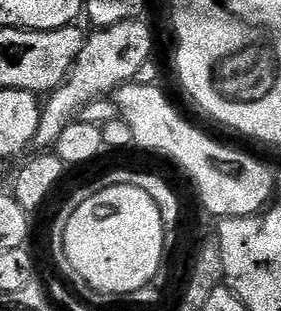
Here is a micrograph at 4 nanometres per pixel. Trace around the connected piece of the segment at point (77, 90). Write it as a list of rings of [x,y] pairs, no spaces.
[[[130,18],[121,24],[113,24],[95,28],[86,35],[81,52],[68,72],[67,78],[51,91],[42,103],[39,116],[39,127],[35,133],[34,145],[40,151],[47,152],[55,145],[55,141],[65,132],[70,122],[80,117],[80,111],[93,101],[106,99],[126,82],[138,79],[143,65],[151,58],[155,50],[155,38],[149,27],[139,18]]]

